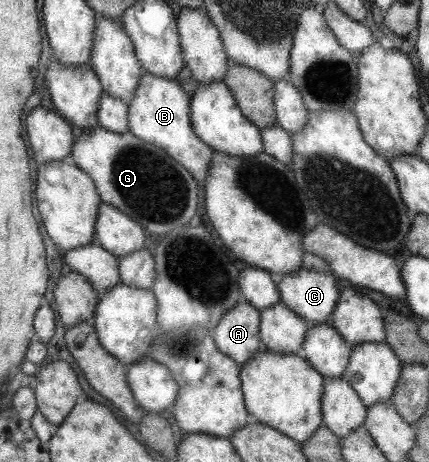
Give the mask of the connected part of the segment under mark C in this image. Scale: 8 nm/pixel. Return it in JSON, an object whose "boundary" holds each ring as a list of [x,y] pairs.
{"boundary":[[[301,268],[278,277],[277,290],[281,294],[281,303],[289,307],[309,325],[332,324],[332,314],[337,306],[337,288],[335,278],[329,271],[310,271]]]}

